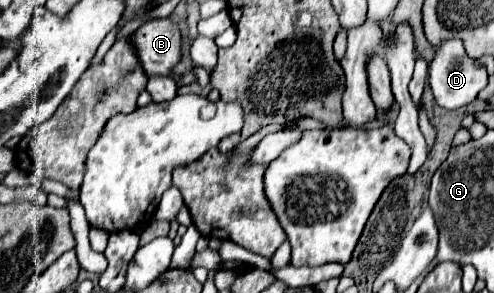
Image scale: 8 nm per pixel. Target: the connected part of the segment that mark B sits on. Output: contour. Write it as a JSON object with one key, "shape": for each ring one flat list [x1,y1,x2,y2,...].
{"shape":[[154,18,140,26,132,42,148,76,168,76,182,58,182,32,170,18]]}

